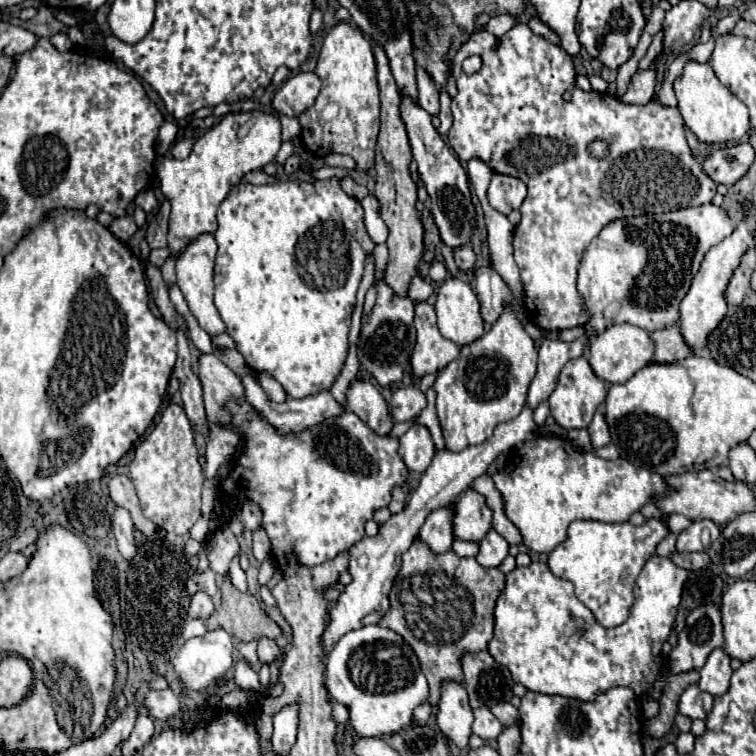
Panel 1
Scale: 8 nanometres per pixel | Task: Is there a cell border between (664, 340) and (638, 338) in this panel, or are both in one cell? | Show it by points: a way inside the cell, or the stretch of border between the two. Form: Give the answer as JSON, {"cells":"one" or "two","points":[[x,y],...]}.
{"cells":"two","points":[[650,333],[652,339],[655,341],[656,346],[656,350],[652,361]]}

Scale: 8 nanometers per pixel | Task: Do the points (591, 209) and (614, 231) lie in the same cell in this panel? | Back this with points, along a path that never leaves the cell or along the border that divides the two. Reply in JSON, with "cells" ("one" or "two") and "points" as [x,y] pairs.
{"cells":"two","points":[[578,272],[578,261],[581,261],[582,253],[585,253],[587,246],[590,246],[593,238],[610,221],[629,216],[666,213]]}

